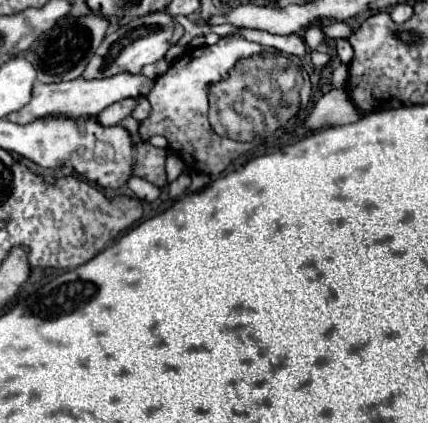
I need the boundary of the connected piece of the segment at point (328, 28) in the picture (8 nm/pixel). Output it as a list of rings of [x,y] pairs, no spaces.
[[[316,19],[314,25],[320,27],[320,31],[328,37],[328,39],[346,39],[352,29],[346,25],[346,23],[340,23],[340,21],[334,21],[334,23],[328,23],[324,19]]]

